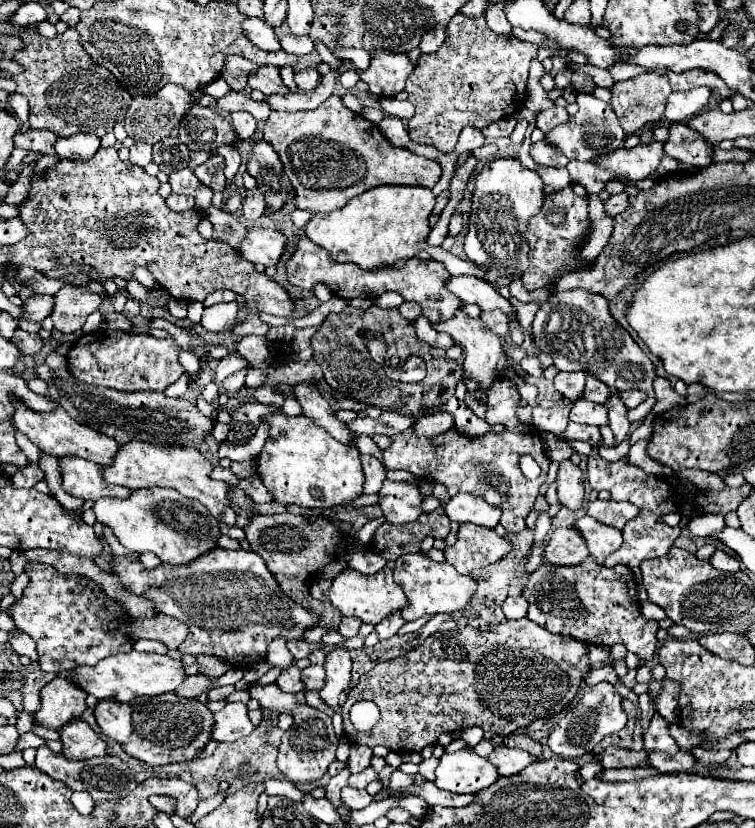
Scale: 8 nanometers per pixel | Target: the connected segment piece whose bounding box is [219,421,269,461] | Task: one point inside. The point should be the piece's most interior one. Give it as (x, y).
(249, 452)

